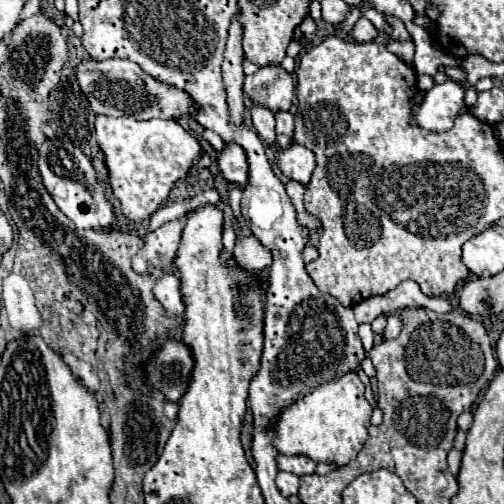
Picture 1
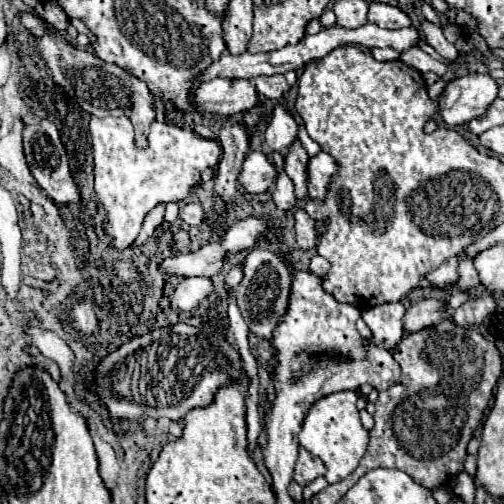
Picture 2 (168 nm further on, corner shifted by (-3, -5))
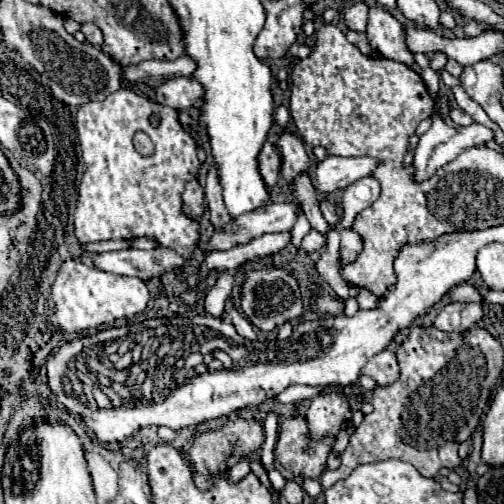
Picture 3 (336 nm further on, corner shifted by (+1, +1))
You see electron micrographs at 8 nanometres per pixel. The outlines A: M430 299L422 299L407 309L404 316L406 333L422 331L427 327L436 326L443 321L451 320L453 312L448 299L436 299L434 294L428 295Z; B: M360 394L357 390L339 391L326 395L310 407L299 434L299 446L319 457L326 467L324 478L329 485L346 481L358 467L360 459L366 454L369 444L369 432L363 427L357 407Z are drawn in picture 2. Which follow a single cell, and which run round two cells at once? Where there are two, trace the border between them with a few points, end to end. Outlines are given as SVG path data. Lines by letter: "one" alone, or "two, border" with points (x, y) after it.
A: one
B: one

